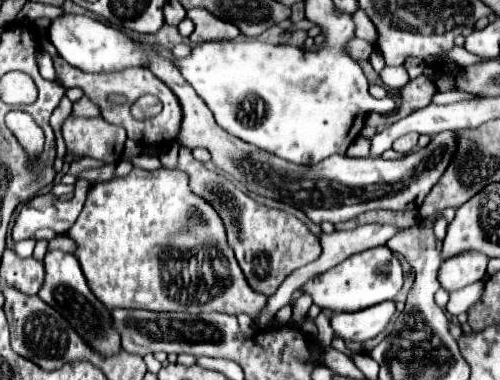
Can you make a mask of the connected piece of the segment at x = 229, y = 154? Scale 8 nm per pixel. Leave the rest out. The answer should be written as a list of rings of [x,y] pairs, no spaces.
[[[154,57],[152,73],[162,79],[180,99],[184,119],[178,141],[184,147],[208,149],[212,163],[218,169],[230,173],[240,183],[248,185],[252,193],[266,195],[270,199],[278,199],[296,209],[302,209],[318,225],[324,221],[330,221],[334,225],[350,221],[370,209],[418,209],[424,197],[442,177],[456,151],[456,133],[444,131],[442,135],[432,137],[432,141],[424,149],[404,157],[402,161],[384,161],[382,157],[352,159],[346,155],[332,155],[316,165],[294,165],[224,131],[216,123],[212,111],[202,103],[196,91],[184,81],[180,71],[170,61]]]

